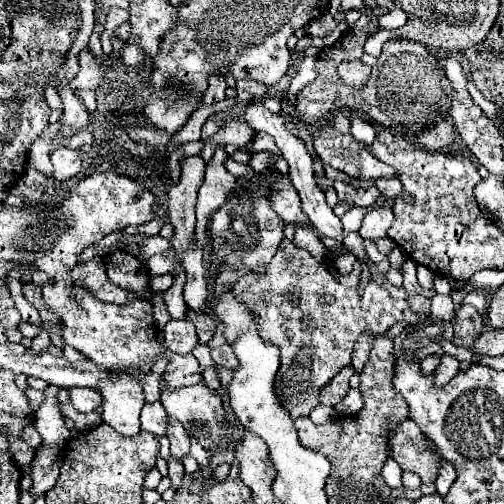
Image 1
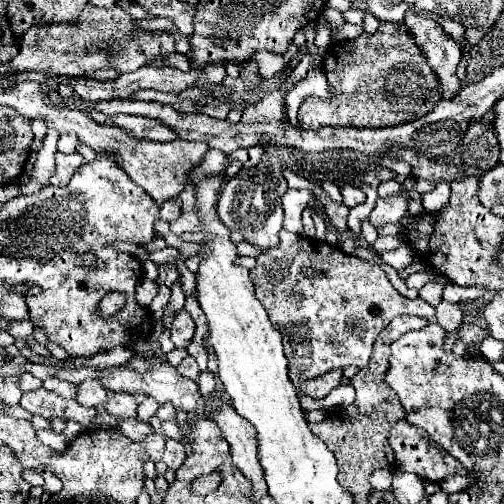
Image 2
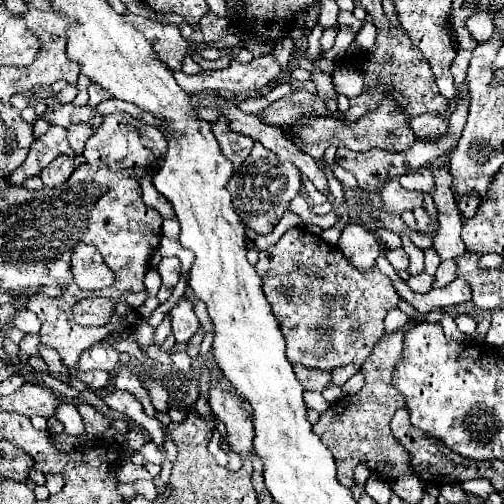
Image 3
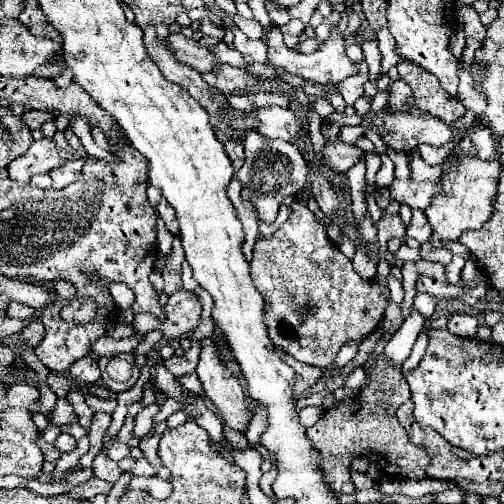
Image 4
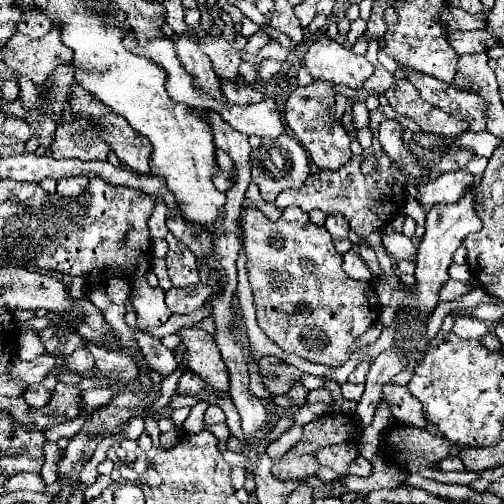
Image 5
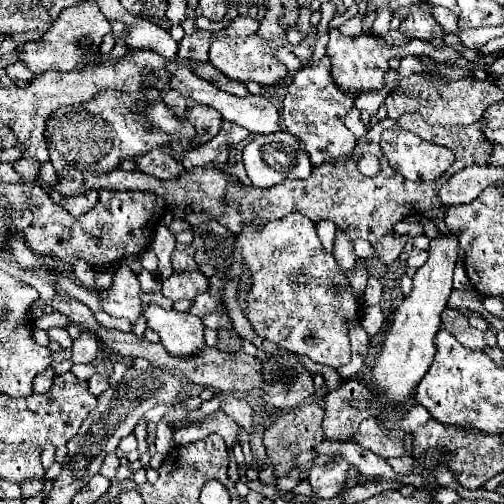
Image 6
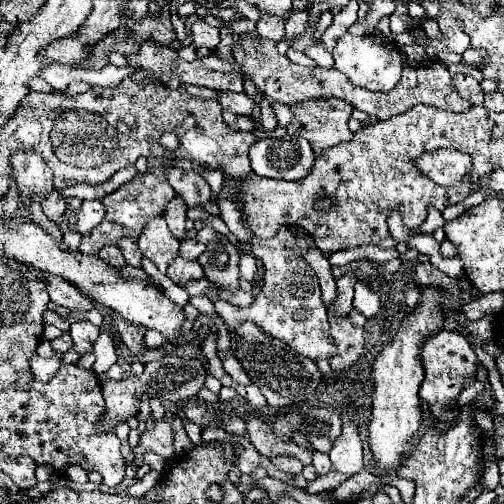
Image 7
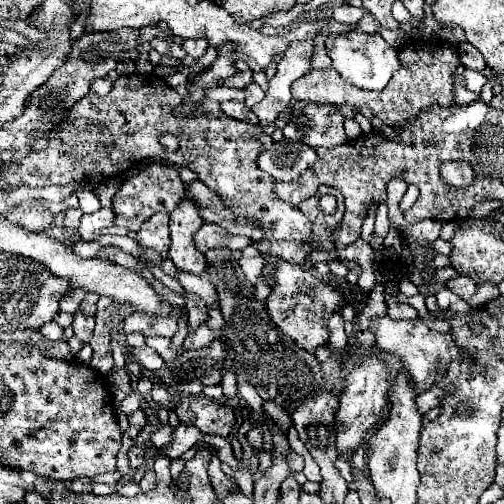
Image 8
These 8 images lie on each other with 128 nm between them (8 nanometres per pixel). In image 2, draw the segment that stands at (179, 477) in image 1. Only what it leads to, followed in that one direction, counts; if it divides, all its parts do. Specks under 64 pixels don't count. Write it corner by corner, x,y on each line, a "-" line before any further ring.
168,438
168,440
166,440
166,450
164,450
164,458
162,458
162,462
164,462
168,468
172,468
172,470
176,472
176,470
182,466
184,458
186,458
184,444
178,442
178,440

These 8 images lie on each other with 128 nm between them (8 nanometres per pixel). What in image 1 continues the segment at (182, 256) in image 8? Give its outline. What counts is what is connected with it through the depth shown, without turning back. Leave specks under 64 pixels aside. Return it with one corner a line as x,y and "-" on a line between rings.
170,320
164,328
164,342
176,354
190,354
198,344
196,328
190,320

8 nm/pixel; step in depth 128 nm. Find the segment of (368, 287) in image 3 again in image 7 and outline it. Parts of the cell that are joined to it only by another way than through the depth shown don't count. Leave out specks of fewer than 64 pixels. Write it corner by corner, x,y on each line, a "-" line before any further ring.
282,226
276,232
276,236
268,240
252,238
250,252
264,266
264,284
256,300
248,308
238,308
214,296
214,290
208,292
208,298
214,302
216,312
224,318
224,322
230,328
238,328
244,322
252,322
268,336
288,344
292,350
304,354
310,360
322,360
322,358
330,360
336,354
336,346
328,332
330,324
326,316
326,306
320,300
320,284
316,280
314,270
308,264
304,264
306,260
302,252
306,248
308,242
296,236
296,230
290,226

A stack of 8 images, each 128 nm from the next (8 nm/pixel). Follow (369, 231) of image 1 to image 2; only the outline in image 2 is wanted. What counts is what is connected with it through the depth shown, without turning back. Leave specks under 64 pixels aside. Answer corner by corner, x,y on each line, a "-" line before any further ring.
400,192
392,194
388,198
378,198
376,208
368,216
368,222
374,228
380,228
382,224
388,224
388,222
398,224
400,218
406,214
406,204
408,204
408,196
404,196

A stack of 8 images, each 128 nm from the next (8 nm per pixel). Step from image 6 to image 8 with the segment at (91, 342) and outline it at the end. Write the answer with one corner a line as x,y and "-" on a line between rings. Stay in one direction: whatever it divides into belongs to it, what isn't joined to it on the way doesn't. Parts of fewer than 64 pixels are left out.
76,314
74,316
74,322
72,322
72,328
74,328
74,336
82,344
88,344
92,340
92,334
94,334
94,316

